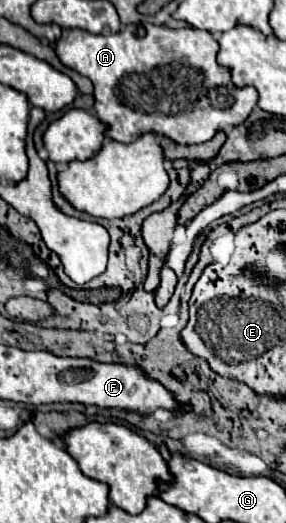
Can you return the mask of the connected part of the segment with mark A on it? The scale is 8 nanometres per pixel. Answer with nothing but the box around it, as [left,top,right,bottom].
[56,22,258,144]

